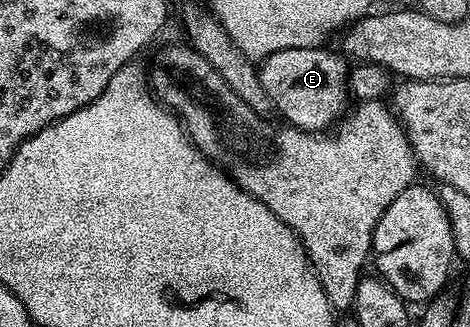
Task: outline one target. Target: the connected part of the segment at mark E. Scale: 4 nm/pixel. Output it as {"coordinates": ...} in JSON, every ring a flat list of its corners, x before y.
{"coordinates":[[328,47,316,48,280,48,260,61,259,73,263,90,267,92,273,104,276,115,281,115,286,125,300,130,300,132,324,133,332,129,346,115,345,103,350,103,349,69,346,57,338,51,328,52]]}

